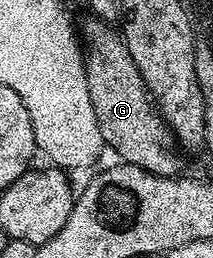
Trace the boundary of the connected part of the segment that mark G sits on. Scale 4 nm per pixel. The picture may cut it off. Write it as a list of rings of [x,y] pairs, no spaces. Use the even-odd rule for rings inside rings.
[[[89,19],[85,25],[85,37],[83,33],[83,56],[85,58],[85,74],[87,75],[87,91],[91,91],[91,107],[95,107],[95,119],[99,123],[99,131],[103,135],[106,146],[111,150],[114,149],[118,153],[120,160],[126,165],[134,165],[143,171],[151,171],[160,177],[175,177],[182,172],[181,169],[185,165],[182,150],[175,144],[175,138],[169,126],[165,124],[161,114],[157,112],[157,107],[153,103],[153,98],[149,95],[149,89],[145,86],[143,75],[139,71],[139,67],[135,67],[135,59],[131,59],[131,51],[127,51],[125,46],[125,39],[121,36],[120,32],[112,24],[98,21],[96,19]]]

